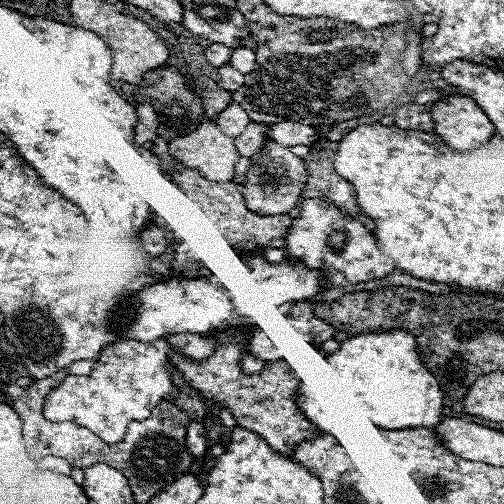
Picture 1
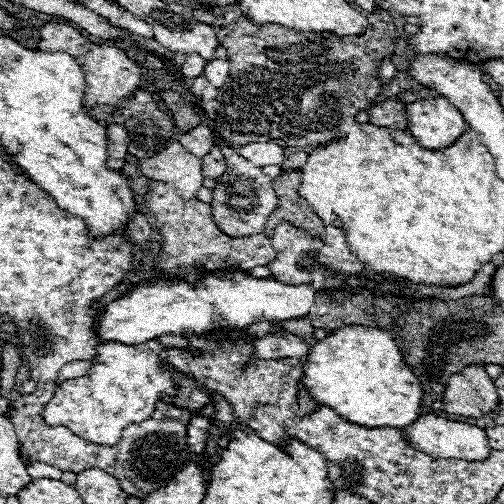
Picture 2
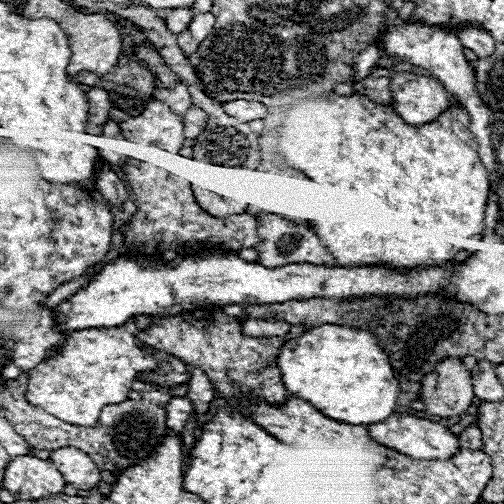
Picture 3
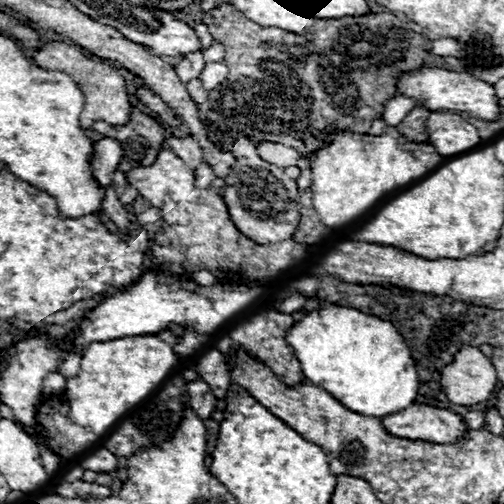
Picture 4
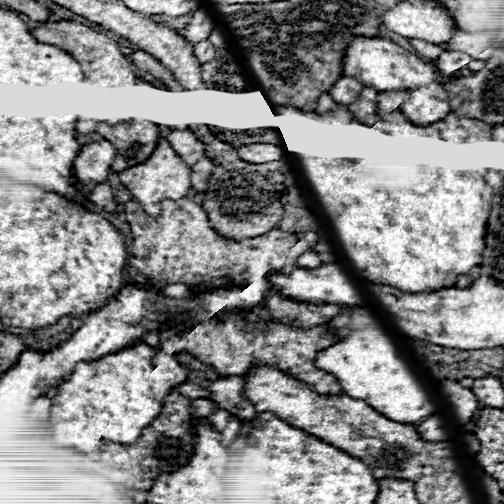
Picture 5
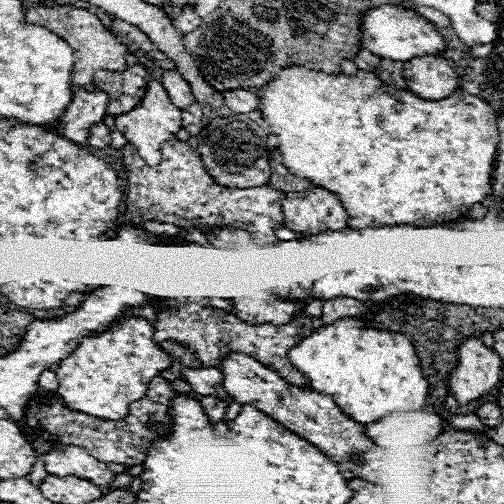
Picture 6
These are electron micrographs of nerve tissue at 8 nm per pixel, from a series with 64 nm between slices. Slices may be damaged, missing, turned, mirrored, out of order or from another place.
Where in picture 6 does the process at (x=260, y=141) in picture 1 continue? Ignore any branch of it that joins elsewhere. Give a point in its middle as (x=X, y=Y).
(x=192, y=119)

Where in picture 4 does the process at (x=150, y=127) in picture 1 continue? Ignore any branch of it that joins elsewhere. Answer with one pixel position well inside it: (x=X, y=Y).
(x=109, y=155)

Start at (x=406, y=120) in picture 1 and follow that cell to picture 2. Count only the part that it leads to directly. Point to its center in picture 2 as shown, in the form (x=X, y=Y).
(x=391, y=114)

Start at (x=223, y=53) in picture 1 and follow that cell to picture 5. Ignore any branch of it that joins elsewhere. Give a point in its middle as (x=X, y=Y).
(x=200, y=26)

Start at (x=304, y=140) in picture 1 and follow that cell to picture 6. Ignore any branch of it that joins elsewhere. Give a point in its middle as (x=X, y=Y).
(x=243, y=102)

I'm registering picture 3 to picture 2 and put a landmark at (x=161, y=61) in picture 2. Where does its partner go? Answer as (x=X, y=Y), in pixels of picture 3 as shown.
(x=148, y=21)

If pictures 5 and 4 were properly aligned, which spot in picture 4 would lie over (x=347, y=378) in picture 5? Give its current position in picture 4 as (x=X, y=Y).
(x=307, y=359)

